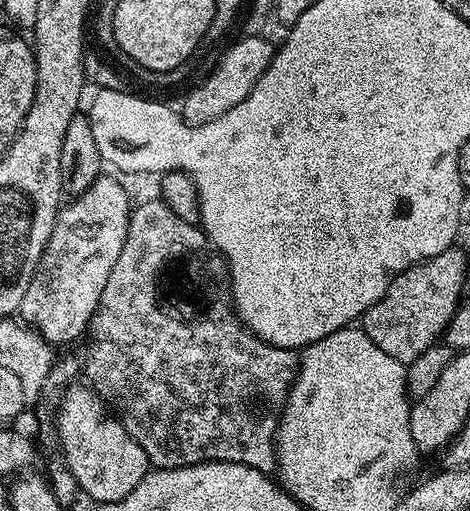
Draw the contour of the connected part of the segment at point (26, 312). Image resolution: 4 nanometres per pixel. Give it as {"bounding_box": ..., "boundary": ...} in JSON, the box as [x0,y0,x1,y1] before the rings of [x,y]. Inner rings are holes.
{"bounding_box":[18,176,132,346],"boundary":[[[100,176],[86,191],[67,200],[59,208],[52,235],[40,255],[36,271],[28,283],[28,291],[24,291],[24,299],[18,308],[21,320],[45,341],[49,341],[51,346],[66,345],[87,332],[94,312],[98,310],[104,283],[108,283],[108,275],[112,275],[112,267],[116,267],[116,259],[120,259],[130,226],[132,200],[126,194],[125,187],[117,181],[119,178],[114,177]]]}

